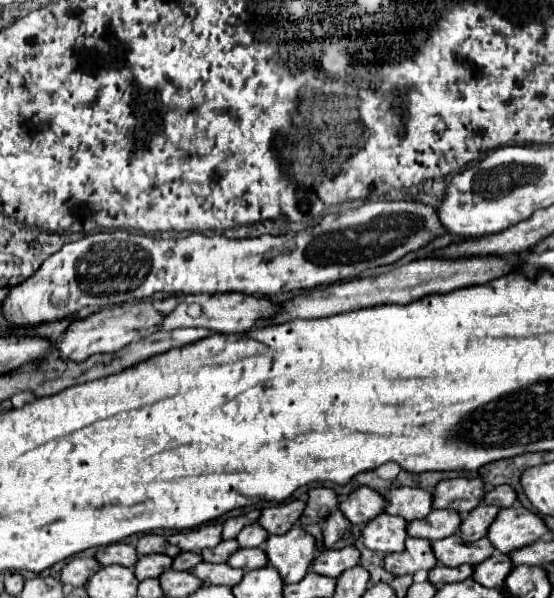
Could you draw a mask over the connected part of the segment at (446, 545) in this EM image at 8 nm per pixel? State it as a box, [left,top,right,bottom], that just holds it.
[431,535,495,567]

